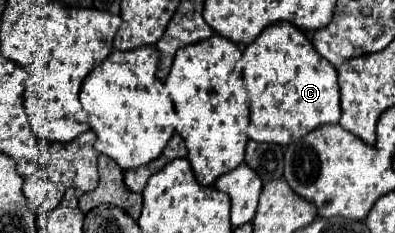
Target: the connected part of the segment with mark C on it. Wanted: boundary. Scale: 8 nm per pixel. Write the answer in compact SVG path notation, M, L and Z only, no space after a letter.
M285 21L285 23L275 23L267 27L251 45L241 50L243 54L239 65L241 65L241 73L247 83L247 93L249 93L249 127L247 127L249 139L257 143L289 145L321 125L339 123L337 71L333 65L327 63L327 59L323 59L315 51L313 43L293 23Z

